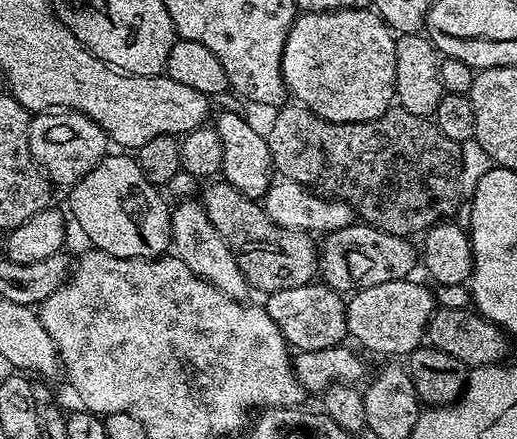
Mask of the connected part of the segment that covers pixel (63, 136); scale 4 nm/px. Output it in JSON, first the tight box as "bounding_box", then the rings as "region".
{"bounding_box":[28,110,110,186],"region":[[[45,110],[33,115],[28,122],[28,141],[34,162],[42,169],[53,185],[71,186],[109,151],[110,141],[100,125],[89,116],[71,110]]]}

